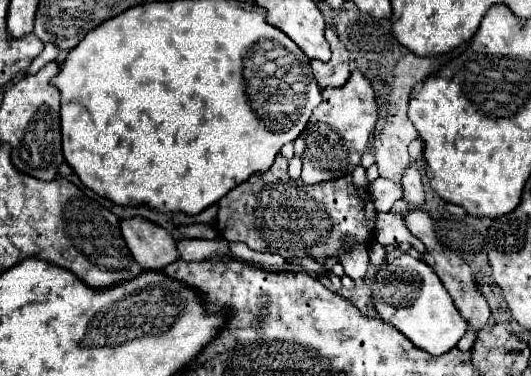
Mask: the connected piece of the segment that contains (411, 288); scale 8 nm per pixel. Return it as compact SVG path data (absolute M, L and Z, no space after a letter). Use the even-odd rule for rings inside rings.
M401 253L395 261L383 265L371 279L373 307L377 317L399 329L411 343L431 355L443 355L451 351L467 331L467 321L453 305L451 295L445 291L439 277L421 261L409 253Z

